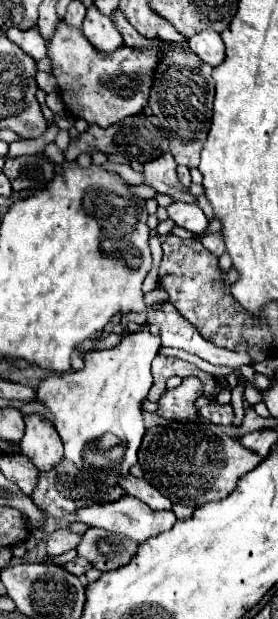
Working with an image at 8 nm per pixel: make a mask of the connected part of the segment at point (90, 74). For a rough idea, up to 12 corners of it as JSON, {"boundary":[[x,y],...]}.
{"boundary":[[60,21],[46,41],[70,115],[108,128],[148,105],[162,47],[100,53]]}

